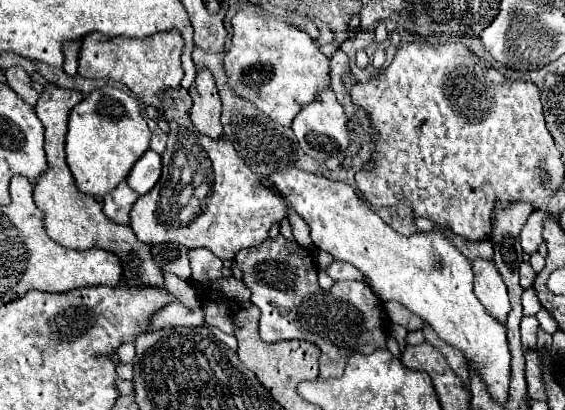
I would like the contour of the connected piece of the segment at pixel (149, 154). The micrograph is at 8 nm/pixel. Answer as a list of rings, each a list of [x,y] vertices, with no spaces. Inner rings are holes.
[[[147,150],[139,162],[133,166],[133,170],[127,176],[127,184],[137,194],[147,194],[161,176],[161,156],[155,150]]]

